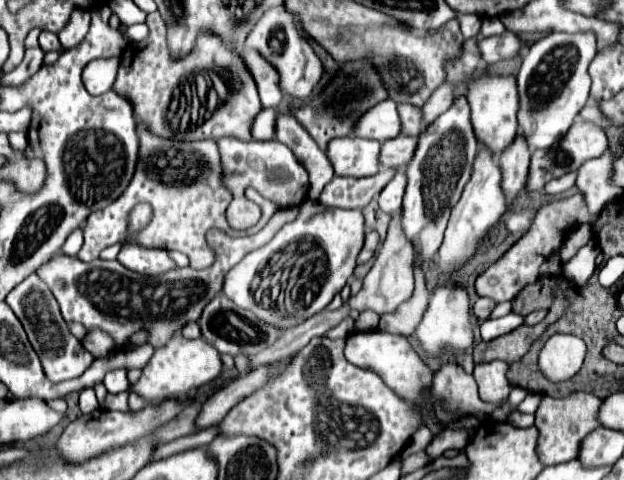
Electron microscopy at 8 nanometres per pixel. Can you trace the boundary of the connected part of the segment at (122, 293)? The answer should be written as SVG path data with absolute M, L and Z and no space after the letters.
M297 207L279 209L263 231L239 239L227 237L225 233L219 231L211 231L207 239L211 241L211 247L217 251L217 259L211 267L203 271L183 267L183 269L173 269L169 273L163 273L159 277L145 277L125 269L119 261L95 259L91 263L83 263L77 257L69 257L61 253L55 255L51 261L43 263L37 269L37 275L47 285L51 285L51 291L55 293L67 323L79 321L87 327L87 331L99 327L107 331L119 347L125 347L135 331L147 329L149 343L153 347L163 347L185 323L197 321L207 301L211 301L215 295L221 293L223 277L229 273L233 265L237 265L253 249L269 243L275 237L275 233L295 217L297 217Z

